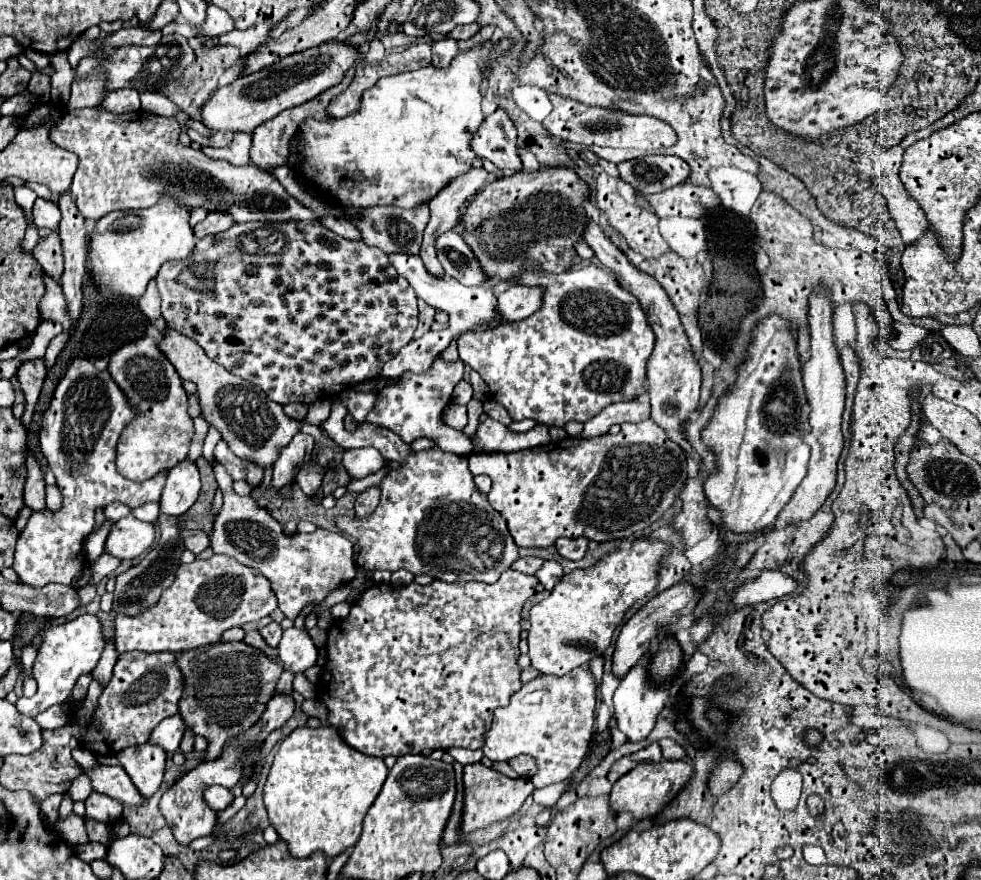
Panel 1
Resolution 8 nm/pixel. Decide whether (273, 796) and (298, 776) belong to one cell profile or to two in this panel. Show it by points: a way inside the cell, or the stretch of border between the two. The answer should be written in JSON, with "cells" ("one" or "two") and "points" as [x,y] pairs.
{"cells":"one","points":[[288,786]]}

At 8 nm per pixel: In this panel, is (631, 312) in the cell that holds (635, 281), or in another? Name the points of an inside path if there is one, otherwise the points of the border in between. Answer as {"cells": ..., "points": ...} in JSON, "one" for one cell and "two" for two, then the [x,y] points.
{"cells":"two","points":[[598,263],[602,267],[606,267],[608,271],[611,271],[619,280],[621,286],[639,299],[647,315],[656,340],[653,353],[646,365]]}

